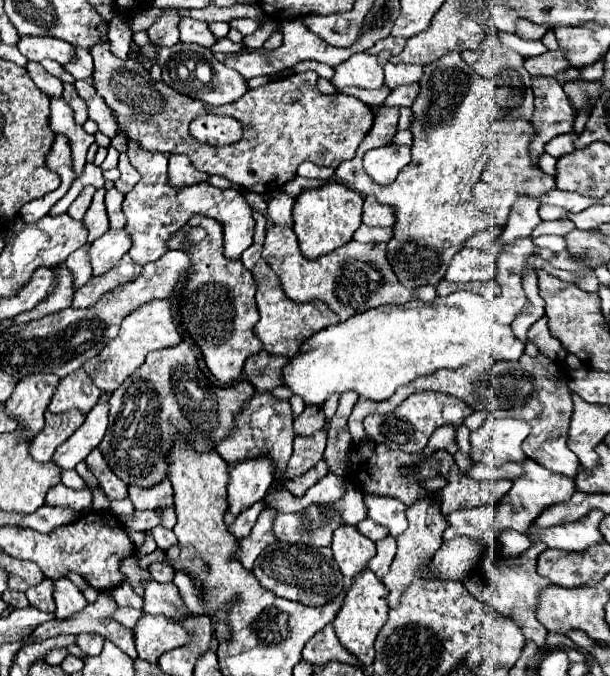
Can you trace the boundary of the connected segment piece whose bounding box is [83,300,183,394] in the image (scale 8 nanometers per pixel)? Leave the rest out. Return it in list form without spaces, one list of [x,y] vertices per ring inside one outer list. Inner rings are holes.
[[[153,300],[141,308],[137,308],[133,314],[129,314],[123,324],[121,330],[117,334],[117,338],[113,338],[103,350],[101,354],[97,354],[97,358],[91,358],[83,364],[83,370],[93,378],[93,382],[103,390],[103,392],[113,392],[121,386],[121,382],[131,376],[145,360],[145,356],[149,352],[161,350],[161,348],[169,348],[169,346],[177,346],[183,342],[183,336],[179,332],[177,322],[173,320],[173,312],[171,312],[171,304],[169,300]],[[99,362],[107,362],[105,368],[95,370],[95,366]]]

